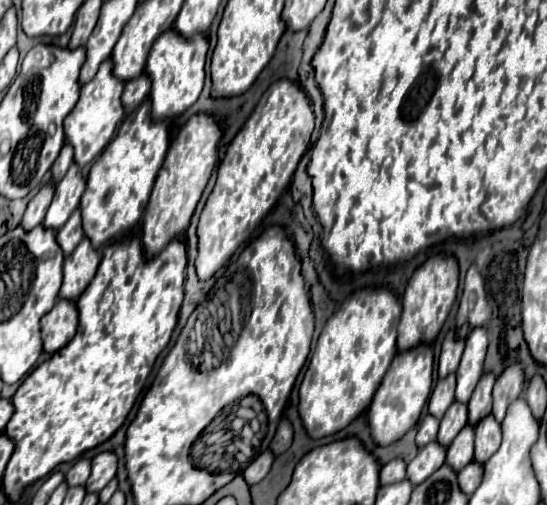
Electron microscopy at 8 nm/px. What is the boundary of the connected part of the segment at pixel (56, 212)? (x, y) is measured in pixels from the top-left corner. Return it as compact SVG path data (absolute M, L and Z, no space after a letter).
M73 163L67 175L61 179L61 183L55 187L55 197L53 203L45 215L43 225L47 229L61 229L71 213L79 207L79 199L85 191L85 179L79 173L79 167Z

